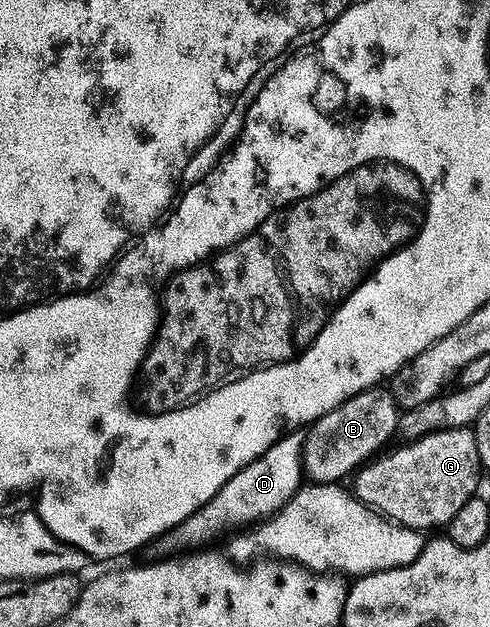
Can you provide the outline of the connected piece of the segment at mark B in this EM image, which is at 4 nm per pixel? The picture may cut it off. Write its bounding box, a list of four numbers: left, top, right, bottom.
[302,385,402,483]

